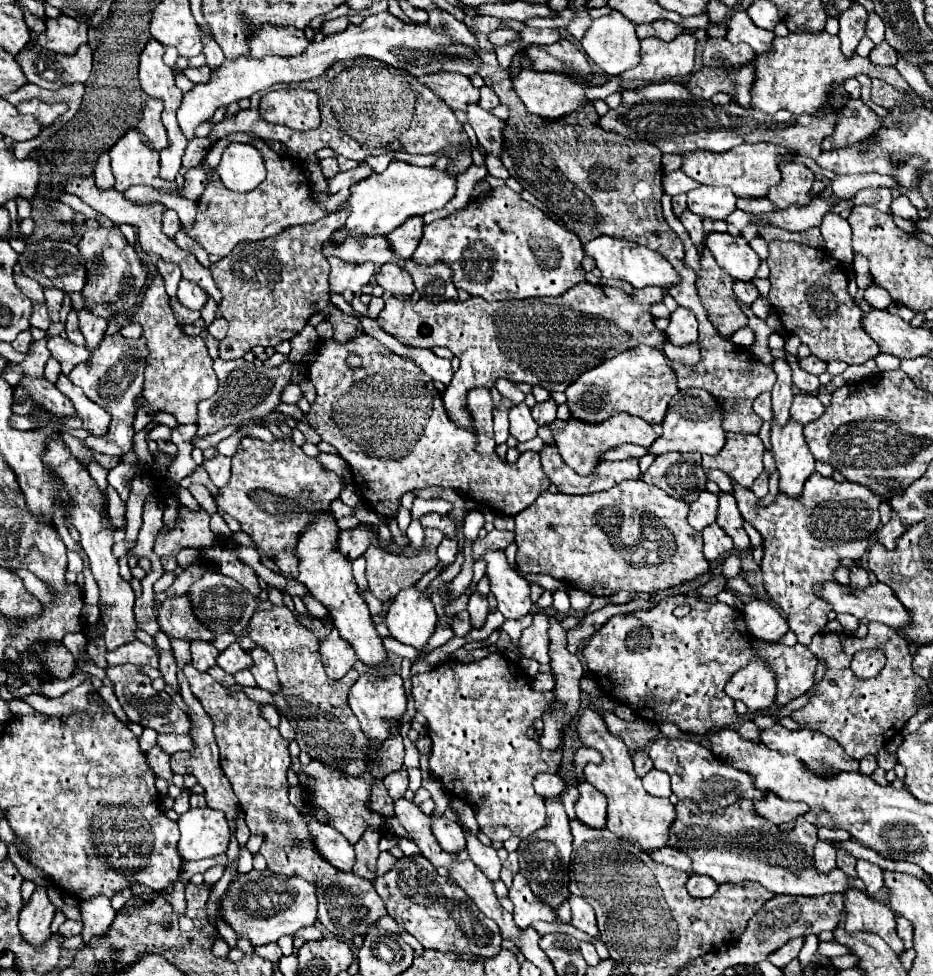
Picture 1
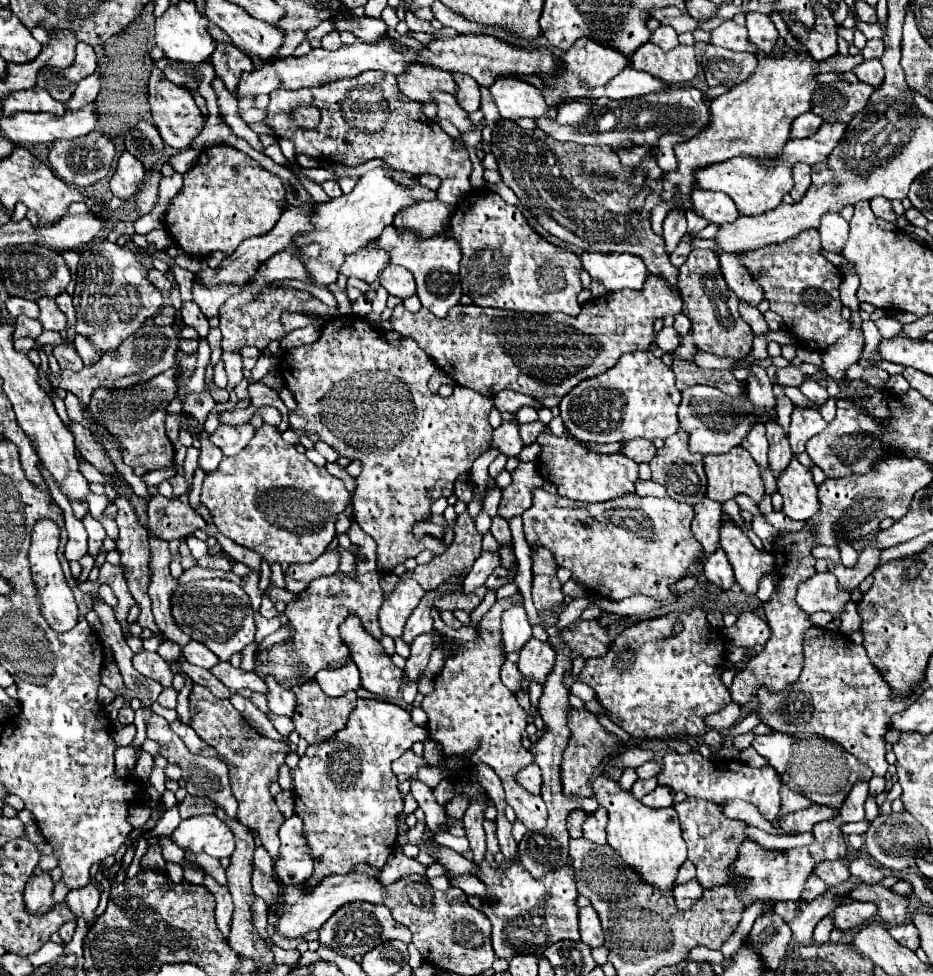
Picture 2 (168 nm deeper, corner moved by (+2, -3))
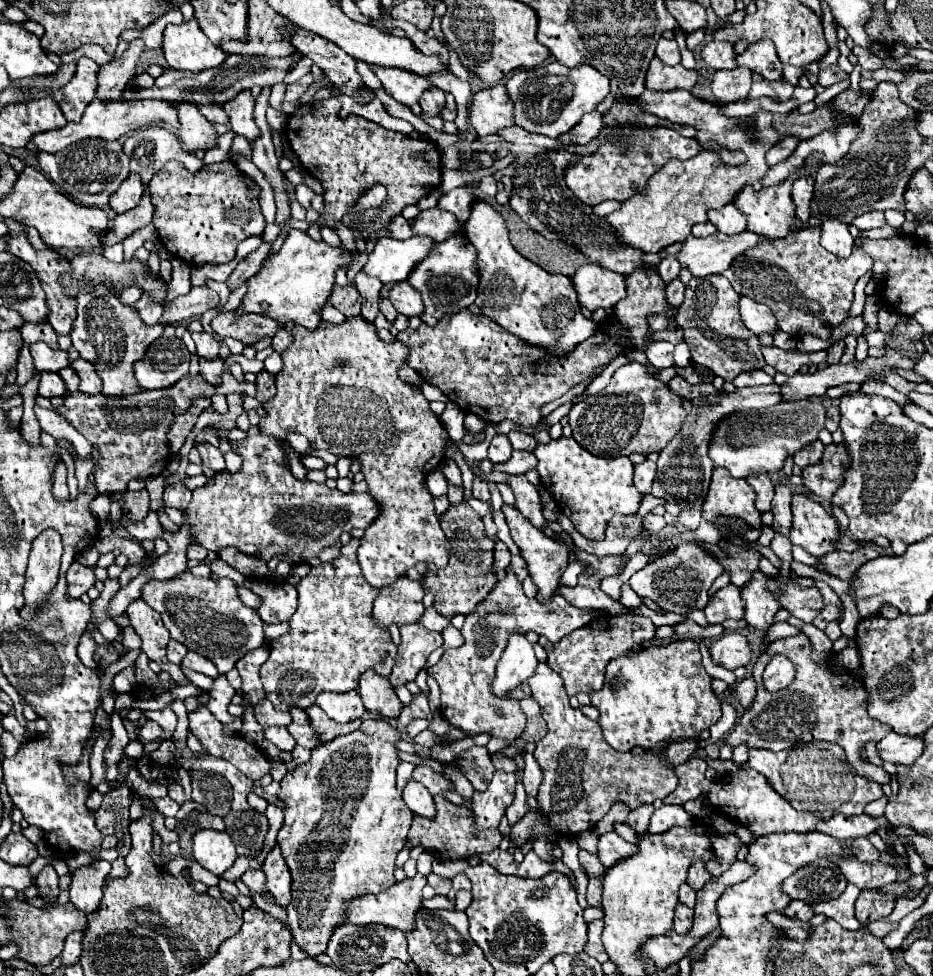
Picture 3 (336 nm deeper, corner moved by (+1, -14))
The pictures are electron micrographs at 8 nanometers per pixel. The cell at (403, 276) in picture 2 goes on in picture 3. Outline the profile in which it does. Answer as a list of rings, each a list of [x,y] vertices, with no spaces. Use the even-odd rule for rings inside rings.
[[[407,281],[397,283],[391,291],[389,291],[389,299],[393,303],[393,307],[397,309],[397,313],[405,315],[405,317],[421,317],[423,315],[423,301],[419,291],[415,291]]]

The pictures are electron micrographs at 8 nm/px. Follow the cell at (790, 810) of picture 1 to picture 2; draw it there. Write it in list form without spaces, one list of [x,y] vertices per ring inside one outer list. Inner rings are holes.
[[[814,804],[806,810],[784,814],[780,818],[780,826],[786,828],[788,832],[808,832],[808,830],[812,830],[814,824],[818,824],[822,820],[830,820],[832,816],[834,816],[834,808]]]

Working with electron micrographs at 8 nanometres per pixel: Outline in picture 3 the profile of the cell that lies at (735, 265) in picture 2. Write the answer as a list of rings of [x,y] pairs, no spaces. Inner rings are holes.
[[[741,297],[741,319],[743,319],[745,327],[749,331],[753,331],[755,335],[761,335],[761,333],[773,335],[773,333],[779,331],[777,319],[767,309],[767,305],[759,305],[759,303],[755,303],[753,299],[747,299],[747,297]]]

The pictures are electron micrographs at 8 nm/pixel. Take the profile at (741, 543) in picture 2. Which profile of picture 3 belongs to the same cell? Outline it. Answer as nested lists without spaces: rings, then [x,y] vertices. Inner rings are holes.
[[[759,573],[759,579],[747,587],[747,591],[741,591],[741,597],[745,601],[745,619],[751,627],[767,631],[775,621],[775,615],[779,611],[779,603],[775,603],[773,595],[767,595],[767,589],[763,587],[763,579],[769,579],[767,575]]]

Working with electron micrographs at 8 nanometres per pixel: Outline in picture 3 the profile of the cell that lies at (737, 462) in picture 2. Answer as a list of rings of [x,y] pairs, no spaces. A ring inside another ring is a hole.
[[[715,467],[703,503],[703,519],[719,525],[721,517],[739,519],[751,529],[761,527],[761,515],[755,511],[755,491],[751,491],[751,485],[745,479],[733,479],[723,467]]]

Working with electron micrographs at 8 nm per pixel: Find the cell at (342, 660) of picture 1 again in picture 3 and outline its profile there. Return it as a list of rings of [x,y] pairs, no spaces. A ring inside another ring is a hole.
[[[349,691],[347,695],[323,693],[323,695],[319,695],[319,699],[315,703],[337,723],[349,723],[349,721],[361,719],[365,713],[363,701],[359,699],[357,691]]]

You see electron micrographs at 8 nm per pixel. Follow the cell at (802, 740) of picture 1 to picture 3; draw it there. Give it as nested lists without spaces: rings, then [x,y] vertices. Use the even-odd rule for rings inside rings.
[[[817,741],[805,743],[803,749],[793,747],[781,753],[773,753],[769,749],[751,749],[747,763],[757,773],[765,775],[767,783],[795,809],[819,815],[821,819],[831,819],[839,813],[859,815],[867,803],[885,795],[881,783],[861,777],[845,759],[845,751],[839,745]]]

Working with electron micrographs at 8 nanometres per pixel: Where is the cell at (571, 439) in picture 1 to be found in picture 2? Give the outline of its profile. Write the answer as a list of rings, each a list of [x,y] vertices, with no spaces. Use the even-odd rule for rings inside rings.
[[[632,438],[632,440],[622,440],[622,450],[620,452],[640,464],[640,462],[650,462],[654,458],[656,446],[652,444],[652,440]]]

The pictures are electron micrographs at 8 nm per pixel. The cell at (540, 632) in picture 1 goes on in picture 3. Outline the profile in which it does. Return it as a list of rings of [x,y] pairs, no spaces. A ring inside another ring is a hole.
[[[547,663],[537,665],[537,673],[529,679],[529,687],[533,691],[533,699],[541,707],[541,717],[549,727],[549,733],[535,745],[533,751],[543,771],[537,803],[539,811],[549,819],[557,833],[575,837],[581,831],[591,831],[603,815],[607,815],[615,801],[625,803],[629,809],[637,809],[643,803],[665,799],[671,791],[675,791],[675,767],[665,761],[665,755],[657,749],[633,755],[609,747],[599,723],[569,705],[569,695],[563,691],[563,679],[559,679]]]

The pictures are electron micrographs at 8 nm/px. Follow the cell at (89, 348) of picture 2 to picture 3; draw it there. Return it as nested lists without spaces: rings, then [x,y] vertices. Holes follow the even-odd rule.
[[[77,359],[71,363],[71,369],[79,375],[81,383],[79,383],[79,391],[87,393],[87,395],[97,395],[101,393],[101,383],[99,383],[99,375],[95,371],[95,367],[91,367],[91,363],[87,363],[85,359]]]

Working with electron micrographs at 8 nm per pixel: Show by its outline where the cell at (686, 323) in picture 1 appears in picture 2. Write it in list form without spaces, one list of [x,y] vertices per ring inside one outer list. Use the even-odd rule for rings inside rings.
[[[672,326],[670,328],[662,328],[656,334],[656,344],[664,352],[674,352],[674,348],[678,348],[678,344],[680,344],[680,334]]]

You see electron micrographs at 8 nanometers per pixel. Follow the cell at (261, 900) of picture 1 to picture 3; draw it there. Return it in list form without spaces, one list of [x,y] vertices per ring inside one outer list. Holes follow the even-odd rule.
[[[417,873],[415,879],[405,879],[403,883],[395,883],[393,887],[389,887],[389,891],[383,891],[379,895],[363,895],[363,899],[355,899],[355,903],[351,903],[351,915],[347,915],[347,921],[361,923],[361,925],[383,923],[385,927],[393,927],[403,933],[409,933],[415,929],[417,911],[423,909],[421,889],[425,887],[425,883],[427,883],[427,877]]]

